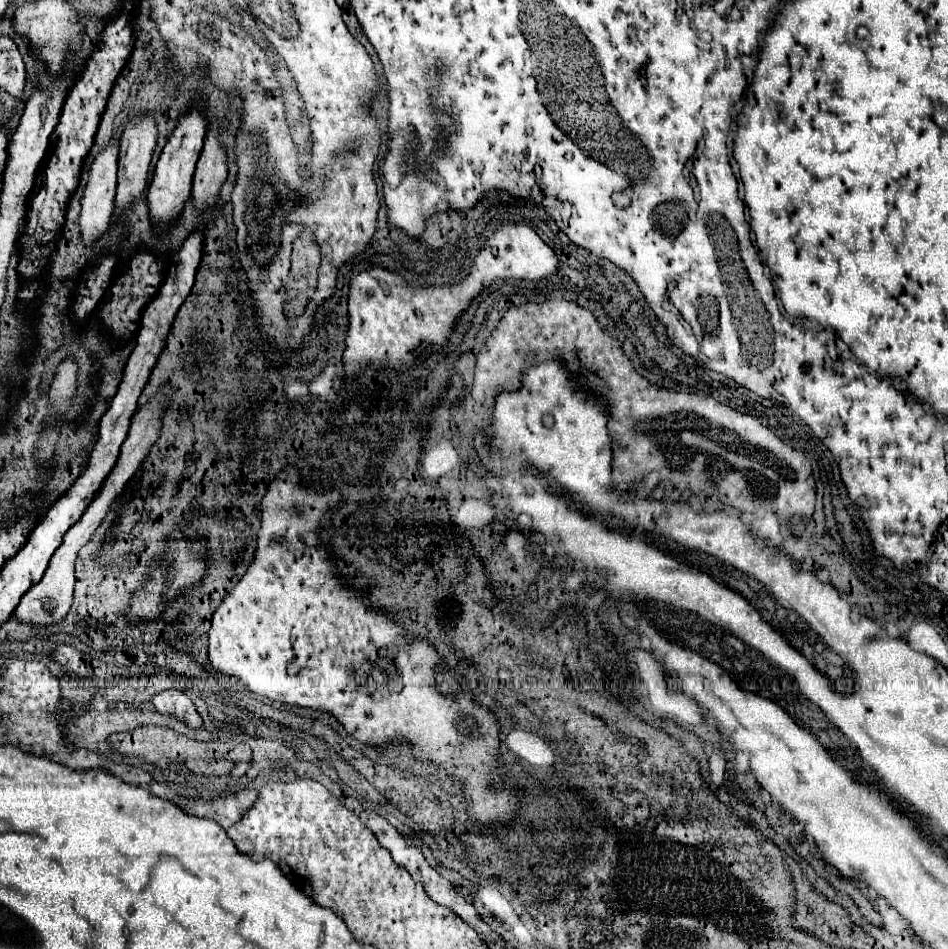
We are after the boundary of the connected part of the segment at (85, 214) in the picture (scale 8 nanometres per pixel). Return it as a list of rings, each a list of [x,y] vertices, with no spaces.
[[[110,144],[96,156],[90,168],[90,180],[82,198],[80,238],[84,246],[92,246],[104,236],[112,222],[114,196],[116,196],[116,170],[118,170],[118,144]]]

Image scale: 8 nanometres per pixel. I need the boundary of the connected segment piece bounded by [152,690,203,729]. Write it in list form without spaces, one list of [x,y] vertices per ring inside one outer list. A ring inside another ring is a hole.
[[[164,690],[160,694],[156,694],[152,698],[152,704],[154,708],[162,708],[164,712],[168,712],[170,716],[174,716],[180,722],[185,722],[193,729],[198,729],[203,725],[202,718],[196,712],[190,698],[178,690]]]

